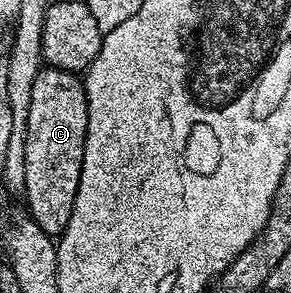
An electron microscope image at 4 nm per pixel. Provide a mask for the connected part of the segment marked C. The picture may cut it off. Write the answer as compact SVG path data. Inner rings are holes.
M40 70L37 80L33 80L33 100L29 103L27 131L23 134L25 184L22 193L27 194L26 213L49 235L62 234L69 224L81 180L88 124L82 77L70 70Z

